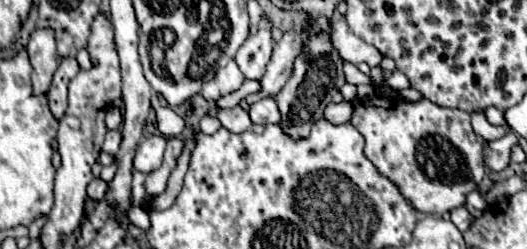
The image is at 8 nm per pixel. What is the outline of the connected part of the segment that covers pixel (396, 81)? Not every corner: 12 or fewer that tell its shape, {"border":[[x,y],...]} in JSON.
{"border":[[395,70],[385,82],[393,90],[411,88],[411,82],[403,72]]}

